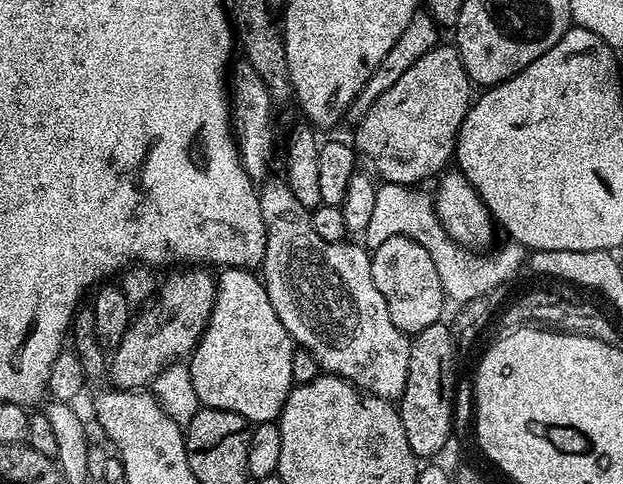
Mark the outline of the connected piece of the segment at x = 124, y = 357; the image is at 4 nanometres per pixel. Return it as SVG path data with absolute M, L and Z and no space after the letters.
M181 266L170 271L162 284L160 281L151 303L130 319L119 346L112 349L107 364L107 380L112 387L144 389L169 364L184 361L192 353L209 325L217 297L217 281L209 272L205 266Z

